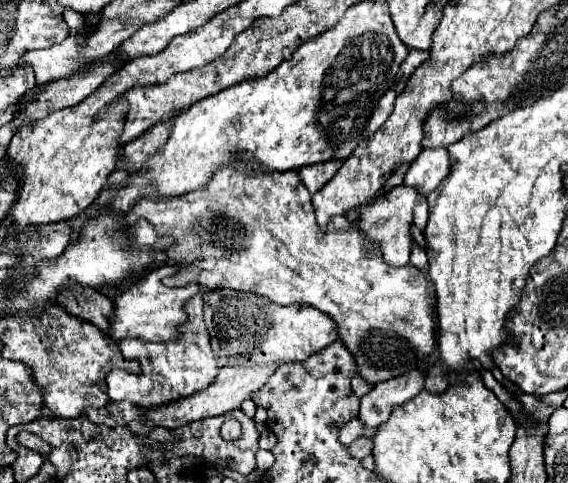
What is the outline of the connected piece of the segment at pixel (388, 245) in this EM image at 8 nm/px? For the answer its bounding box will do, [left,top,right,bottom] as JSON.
[344,185,424,267]

